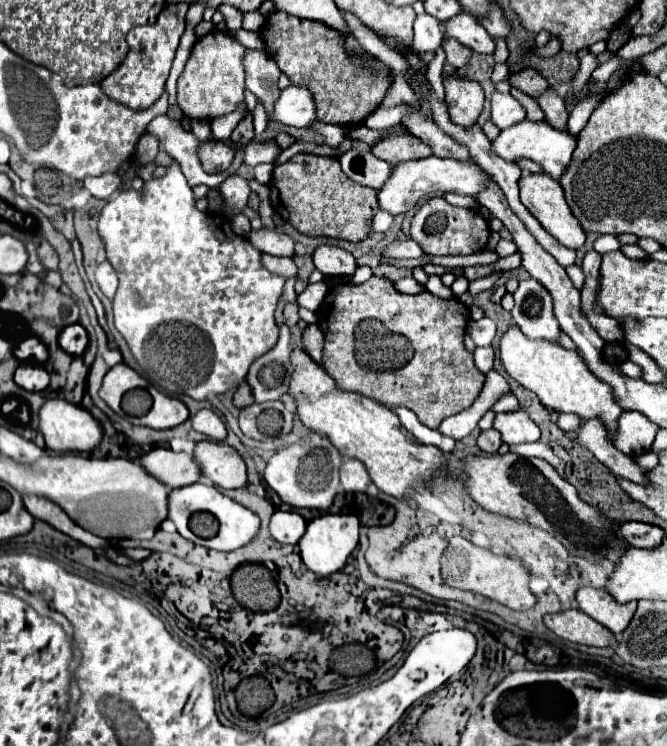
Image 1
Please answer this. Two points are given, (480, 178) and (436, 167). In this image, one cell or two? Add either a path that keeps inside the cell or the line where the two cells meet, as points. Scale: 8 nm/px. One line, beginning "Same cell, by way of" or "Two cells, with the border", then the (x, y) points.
Same cell, by way of (457, 173)

